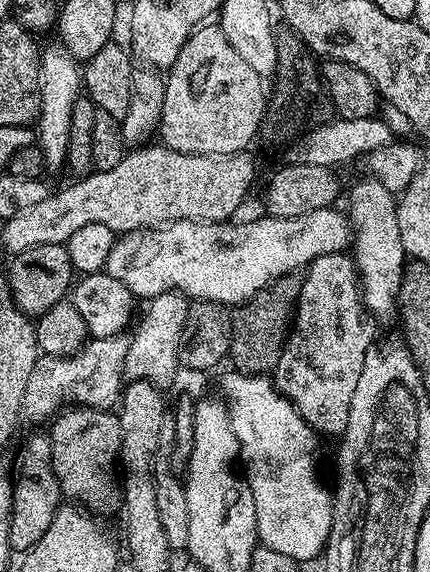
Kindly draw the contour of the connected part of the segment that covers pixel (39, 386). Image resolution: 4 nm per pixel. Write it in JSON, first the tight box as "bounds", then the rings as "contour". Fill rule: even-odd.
{"bounds":[21,333,130,424],"contour":[[[122,333],[103,337],[102,339],[90,338],[73,355],[41,355],[35,361],[35,369],[31,369],[31,377],[27,377],[27,389],[23,392],[21,402],[22,416],[33,423],[48,424],[66,405],[78,407],[95,407],[98,409],[113,409],[118,406],[126,380],[125,362],[130,336]]]}

